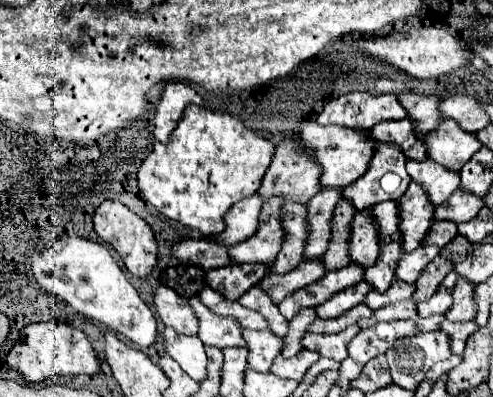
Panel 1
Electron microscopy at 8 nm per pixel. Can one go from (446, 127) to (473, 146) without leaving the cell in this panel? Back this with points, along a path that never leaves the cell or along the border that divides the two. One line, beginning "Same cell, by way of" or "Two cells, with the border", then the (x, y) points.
Same cell, by way of (460, 140)

